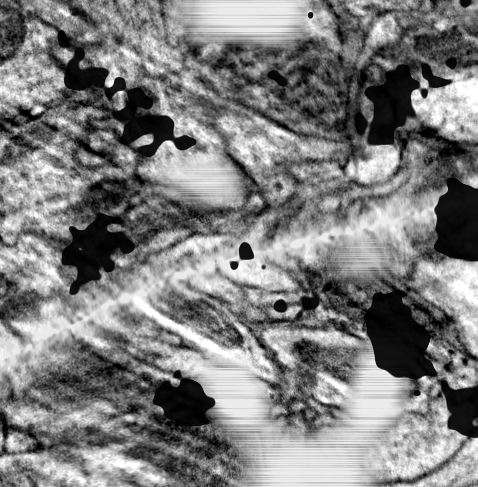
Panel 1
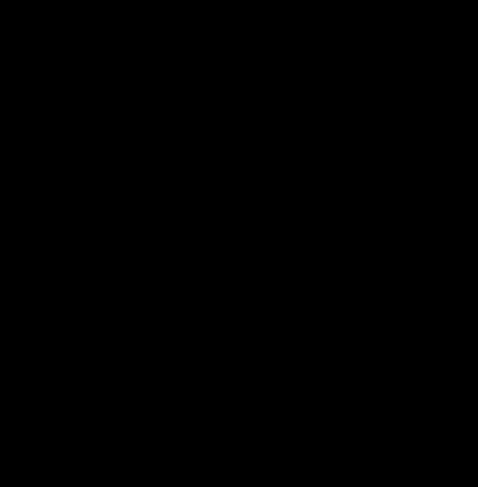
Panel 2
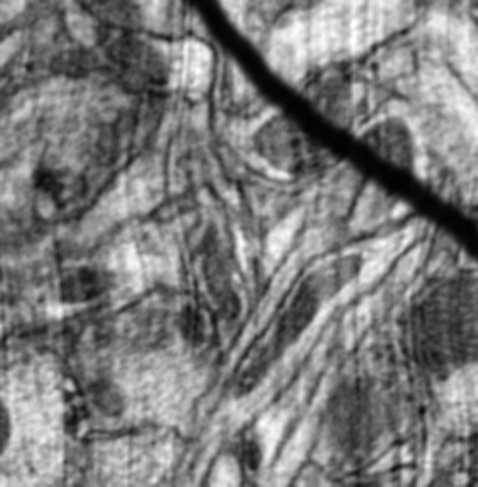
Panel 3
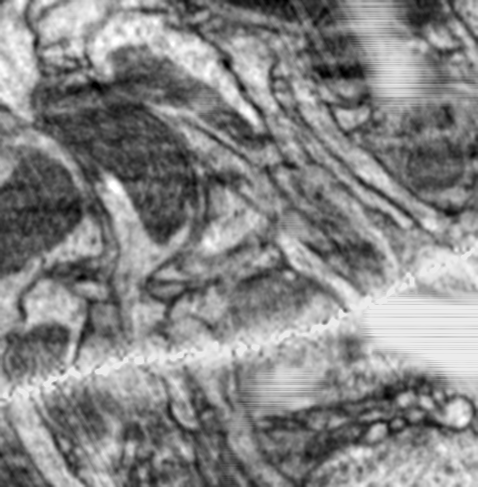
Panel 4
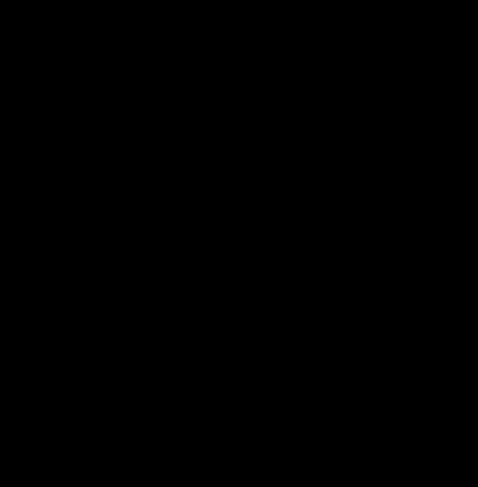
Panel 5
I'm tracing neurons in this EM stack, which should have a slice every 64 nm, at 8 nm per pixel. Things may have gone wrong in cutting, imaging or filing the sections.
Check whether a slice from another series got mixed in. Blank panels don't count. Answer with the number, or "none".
none

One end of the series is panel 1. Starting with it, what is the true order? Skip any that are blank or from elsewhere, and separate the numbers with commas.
1, 3, 4

